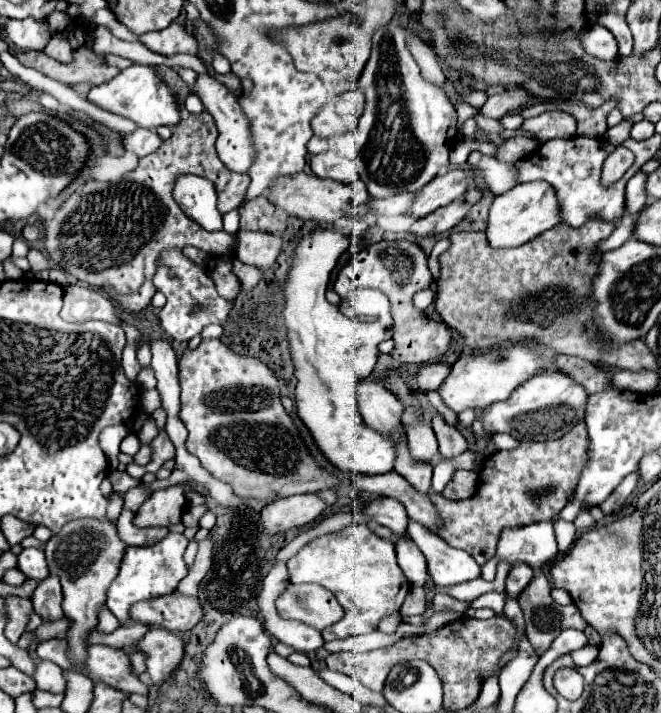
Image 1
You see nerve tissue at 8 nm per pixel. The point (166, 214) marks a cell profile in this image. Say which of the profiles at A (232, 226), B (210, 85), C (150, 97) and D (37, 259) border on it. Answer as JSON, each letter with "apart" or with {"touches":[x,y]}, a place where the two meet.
{"A":{"touches":[231,209]},"B":{"touches":[216,148]},"C":{"touches":[181,119]},"D":{"touches":[48,257]}}

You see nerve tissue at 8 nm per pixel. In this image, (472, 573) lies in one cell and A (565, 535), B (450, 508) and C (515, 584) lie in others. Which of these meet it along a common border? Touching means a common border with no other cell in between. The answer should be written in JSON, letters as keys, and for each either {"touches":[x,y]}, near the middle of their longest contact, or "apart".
{"A":"apart","B":{"touches":[454,546]},"C":"apart"}

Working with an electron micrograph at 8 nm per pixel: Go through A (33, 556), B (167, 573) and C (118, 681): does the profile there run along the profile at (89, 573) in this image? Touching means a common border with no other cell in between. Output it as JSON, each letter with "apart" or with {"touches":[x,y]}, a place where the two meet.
{"A":{"touches":[46,560]},"B":{"touches":[115,575]},"C":{"touches":[84,655]}}

